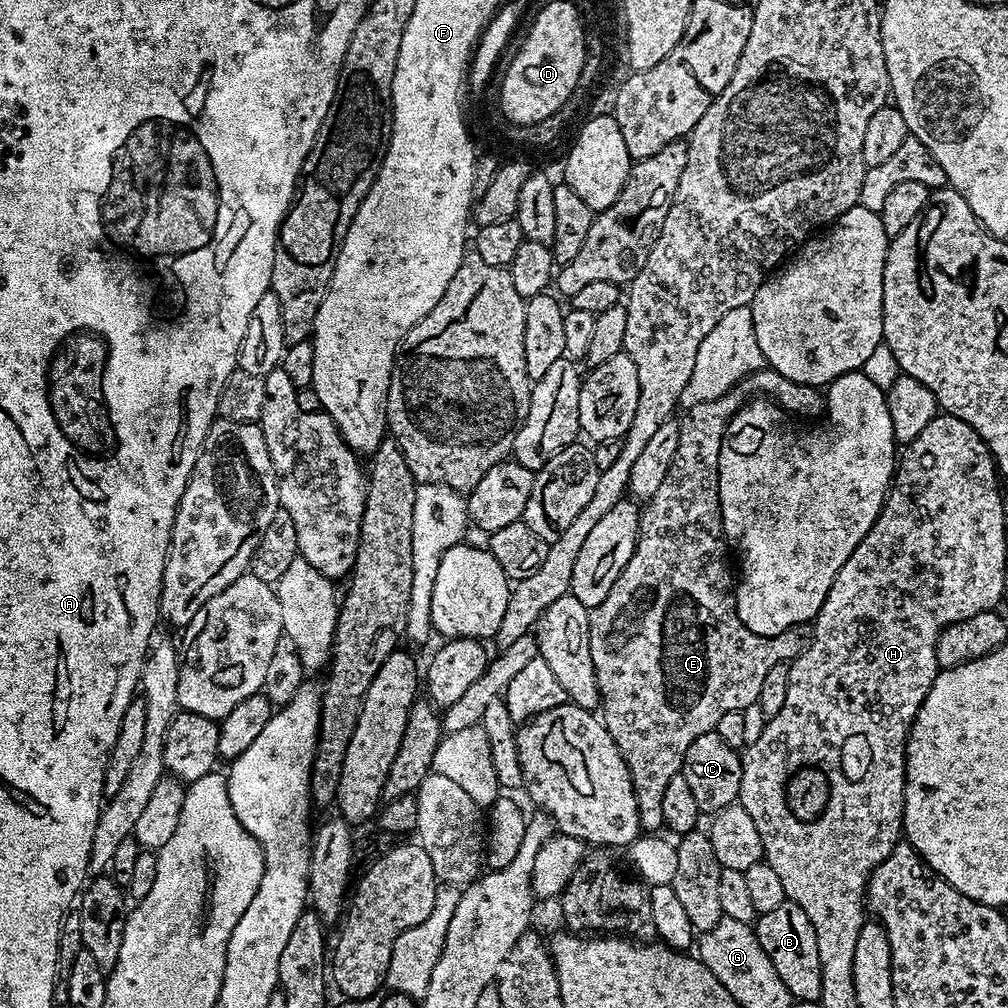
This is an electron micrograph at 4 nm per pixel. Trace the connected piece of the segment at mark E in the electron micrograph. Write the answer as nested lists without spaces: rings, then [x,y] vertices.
[[[767,366],[761,368],[758,372],[752,373],[745,380],[741,380],[737,387],[731,388],[726,394],[722,394],[722,398],[714,398],[714,402],[698,402],[698,406],[684,408],[682,412],[684,416],[679,417],[678,450],[674,450],[674,458],[670,462],[670,470],[666,470],[666,478],[662,478],[662,486],[658,486],[658,491],[643,505],[640,513],[640,536],[636,540],[634,554],[630,554],[630,562],[626,562],[622,574],[618,574],[618,582],[614,582],[614,586],[610,586],[610,594],[606,594],[603,602],[597,608],[591,609],[588,614],[590,658],[594,662],[594,674],[598,682],[602,709],[604,708],[602,719],[608,727],[610,738],[614,738],[626,766],[630,769],[630,778],[638,802],[640,827],[648,834],[659,833],[664,828],[662,794],[666,794],[666,785],[670,783],[670,778],[681,775],[686,750],[690,750],[690,742],[694,742],[694,738],[700,737],[701,734],[715,730],[718,722],[725,714],[743,712],[751,704],[757,703],[762,681],[765,680],[766,674],[778,663],[787,664],[799,658],[805,648],[808,647],[810,639],[808,624],[797,624],[795,628],[788,628],[777,636],[759,636],[750,630],[746,630],[746,626],[742,626],[742,618],[738,618],[734,579],[732,580],[732,572],[728,569],[730,548],[724,539],[722,510],[718,498],[718,458],[720,457],[722,438],[724,437],[724,431],[728,429],[728,423],[732,421],[734,413],[739,408],[744,407],[746,398],[753,394],[766,394],[767,399],[779,404],[785,412],[796,418],[808,418],[804,416],[823,417],[826,412],[826,396],[817,385],[803,384],[797,380],[791,380]]]

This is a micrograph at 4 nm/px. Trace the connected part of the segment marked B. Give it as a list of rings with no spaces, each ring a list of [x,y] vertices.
[[[786,898],[782,906],[759,913],[754,927],[758,943],[762,950],[766,950],[766,958],[770,958],[774,970],[778,970],[778,978],[782,978],[782,986],[786,986],[793,1001],[819,1000],[822,994],[822,962],[818,962],[818,938],[802,906]]]

